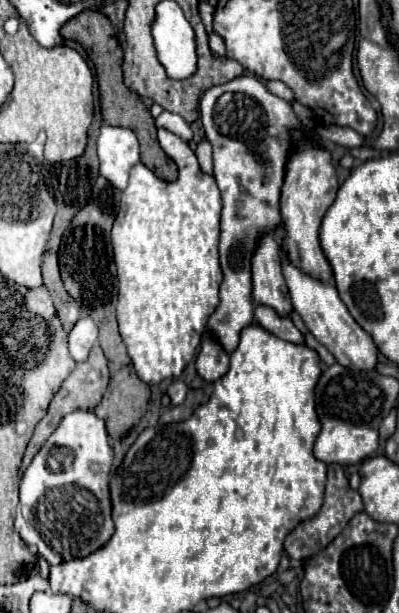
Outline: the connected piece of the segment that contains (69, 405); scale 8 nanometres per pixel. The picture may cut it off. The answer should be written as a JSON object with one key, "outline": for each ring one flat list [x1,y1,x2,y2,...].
{"outline":[[96,344,96,346,92,348,92,352,90,352,90,358,88,358,86,362,78,364,76,370,64,380,64,384,62,384,62,388,58,390,58,394,54,396,54,400,52,400,46,416,38,422,38,426,36,426,32,438,30,438,30,444,28,444,28,448,26,448,26,454,24,454,24,460,22,460,22,470,26,470,26,468,30,466,32,458,34,458,36,452,42,448,42,444,48,440,48,436,54,432,54,428,58,428,58,424,60,424,62,418,64,418,66,414,74,412,74,410,94,410,94,408,100,404,100,400,102,400,102,396,104,396,104,392,106,392,106,386,108,386,108,362,106,362,106,358,104,358,104,354,102,354,102,348]]}

